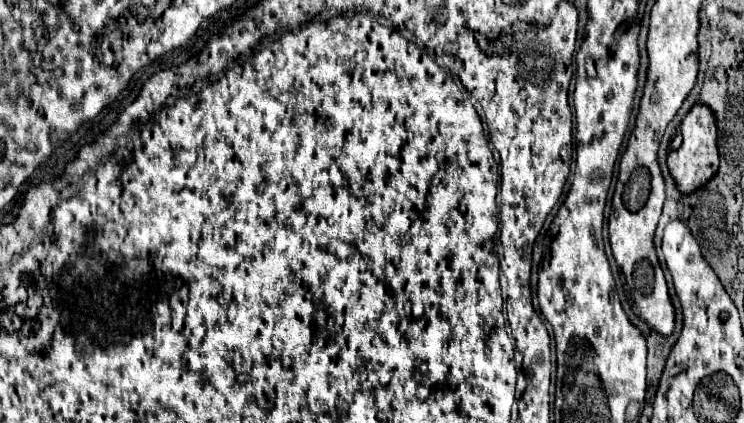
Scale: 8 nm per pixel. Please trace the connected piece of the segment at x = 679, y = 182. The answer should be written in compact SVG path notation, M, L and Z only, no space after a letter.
M694 105L690 113L684 117L680 123L680 133L682 133L682 145L676 151L668 153L668 169L670 175L682 195L690 195L696 189L704 187L718 171L720 165L720 155L718 155L718 145L716 145L716 121L712 111L706 105Z

